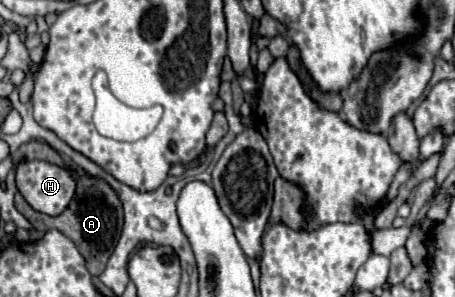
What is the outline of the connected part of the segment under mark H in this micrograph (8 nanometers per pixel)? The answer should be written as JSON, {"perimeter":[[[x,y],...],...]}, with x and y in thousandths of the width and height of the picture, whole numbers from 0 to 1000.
{"perimeter":[[[57,539],[35,559],[35,633],[79,714],[132,727],[167,653],[167,586],[145,559]]]}

